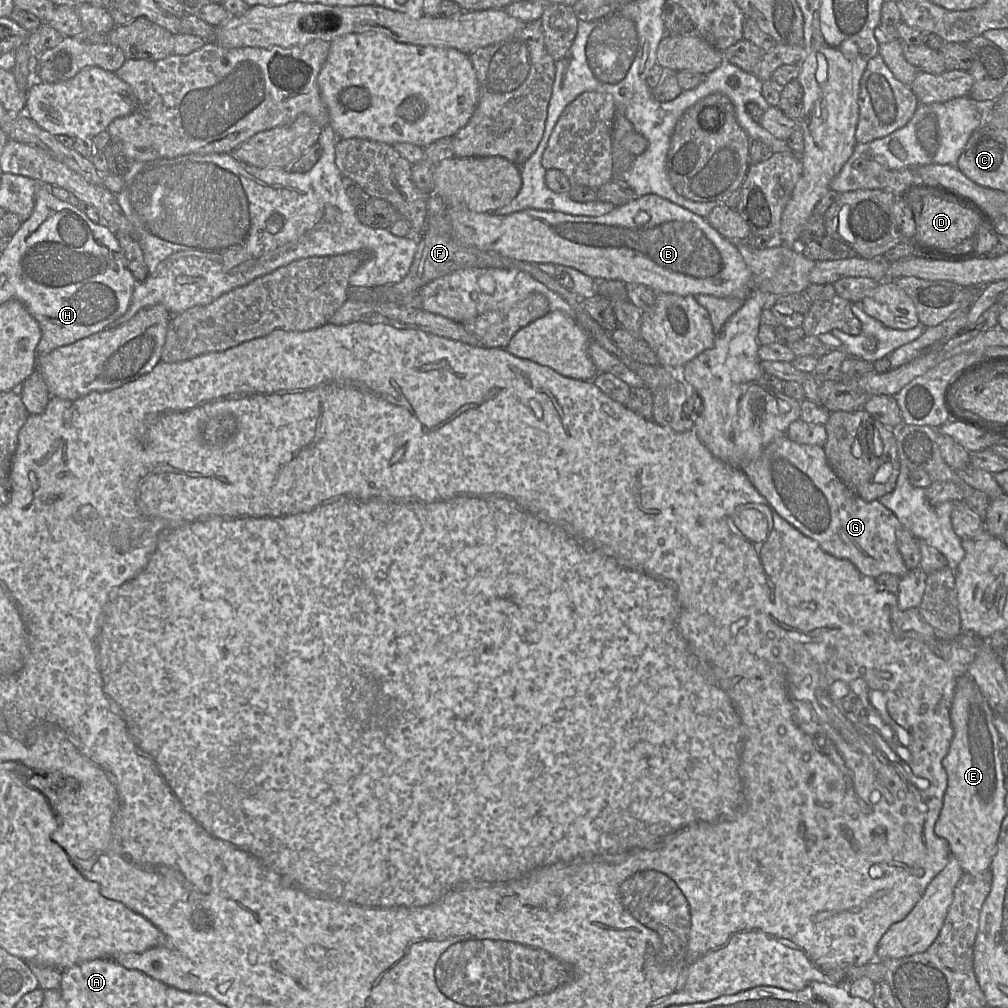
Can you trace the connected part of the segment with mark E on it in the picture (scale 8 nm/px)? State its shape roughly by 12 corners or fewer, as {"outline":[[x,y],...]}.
{"outline":[[957,683],[935,833],[964,873],[990,870],[1007,813],[1002,739]]}

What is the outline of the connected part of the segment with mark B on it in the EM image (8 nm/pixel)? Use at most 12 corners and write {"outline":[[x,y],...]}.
{"outline":[[647,194],[602,216],[449,207],[464,245],[747,299],[733,242]]}

